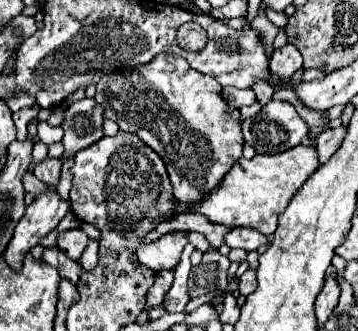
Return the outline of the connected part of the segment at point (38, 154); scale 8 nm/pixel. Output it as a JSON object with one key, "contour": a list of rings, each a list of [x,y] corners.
{"contour":[[[42,141],[34,143],[34,149],[32,149],[32,165],[28,167],[28,171],[34,171],[34,167],[40,165],[40,161],[44,161],[44,157],[48,157],[48,147]]]}

